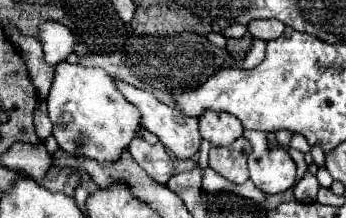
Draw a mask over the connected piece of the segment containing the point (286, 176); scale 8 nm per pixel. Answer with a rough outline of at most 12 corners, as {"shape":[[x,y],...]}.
{"shape":[[245,130],[249,174],[265,194],[297,180],[285,148],[271,148],[265,132]]}

